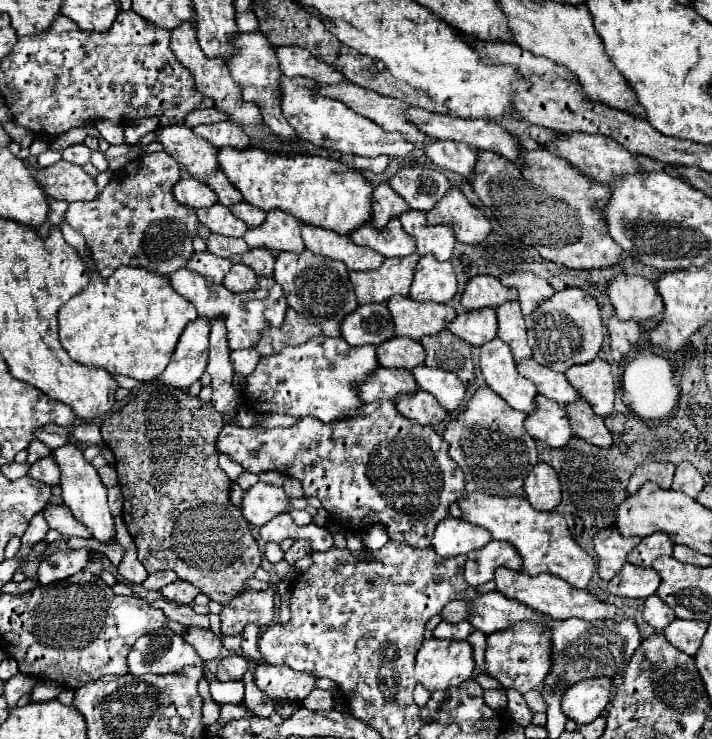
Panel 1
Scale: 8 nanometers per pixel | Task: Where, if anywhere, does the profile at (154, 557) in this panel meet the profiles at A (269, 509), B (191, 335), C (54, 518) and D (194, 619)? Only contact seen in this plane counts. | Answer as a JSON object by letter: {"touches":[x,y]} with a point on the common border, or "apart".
{"A":{"touches":[245,519]},"B":{"touches":[169,385]},"C":"apart","D":"apart"}

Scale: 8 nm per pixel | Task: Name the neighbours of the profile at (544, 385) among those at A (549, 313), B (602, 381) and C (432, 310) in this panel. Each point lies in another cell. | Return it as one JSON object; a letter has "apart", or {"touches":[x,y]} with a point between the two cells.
{"A":{"touches":[547,366]},"B":{"touches":[571,384]},"C":"apart"}

